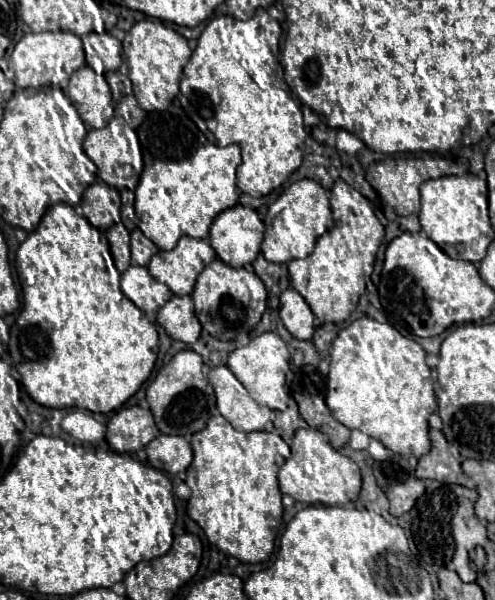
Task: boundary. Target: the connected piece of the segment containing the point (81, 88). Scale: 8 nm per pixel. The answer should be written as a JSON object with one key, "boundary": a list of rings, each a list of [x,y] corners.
{"boundary":[[[83,65],[71,75],[67,95],[89,129],[101,129],[111,121],[115,111],[111,89],[105,77],[99,77],[89,65]]]}

